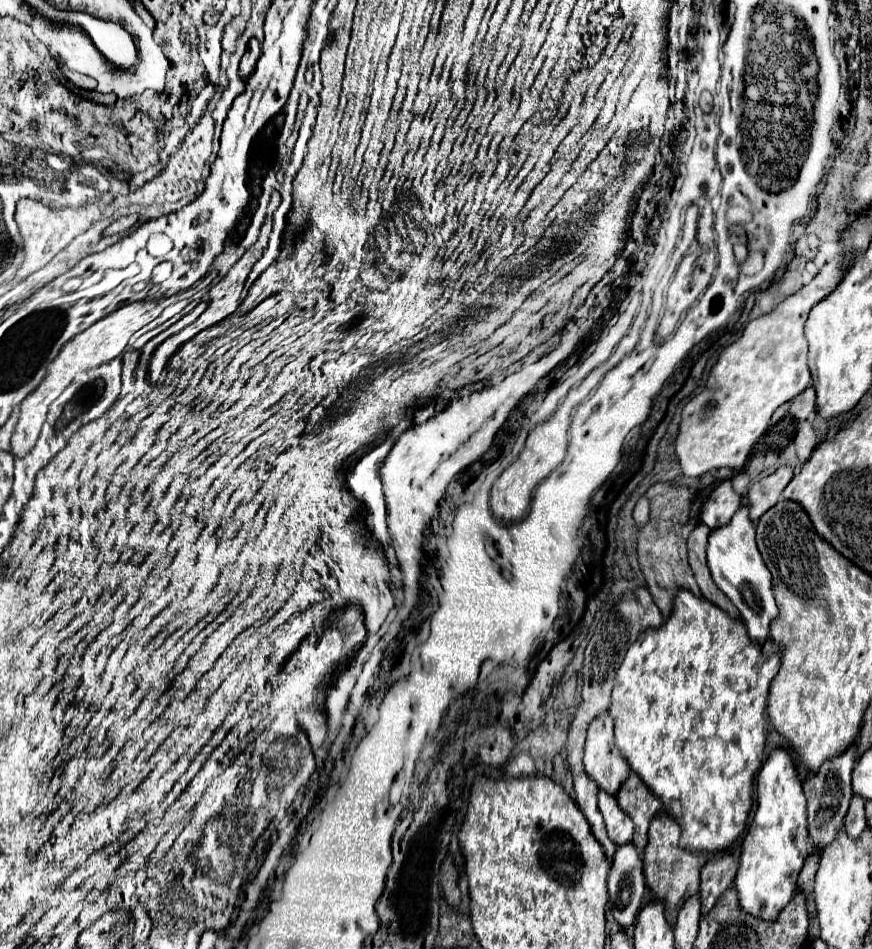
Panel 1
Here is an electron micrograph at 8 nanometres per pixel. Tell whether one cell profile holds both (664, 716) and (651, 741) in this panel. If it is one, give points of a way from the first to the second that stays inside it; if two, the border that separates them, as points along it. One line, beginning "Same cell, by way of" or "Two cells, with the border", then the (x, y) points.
Same cell, by way of (654, 728)

